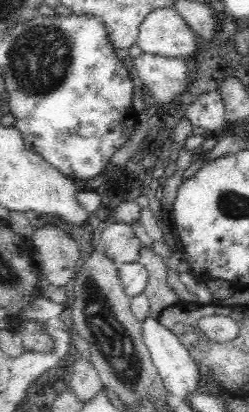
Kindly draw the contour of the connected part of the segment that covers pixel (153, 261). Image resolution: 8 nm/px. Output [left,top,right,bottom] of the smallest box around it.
[137,244,178,318]

